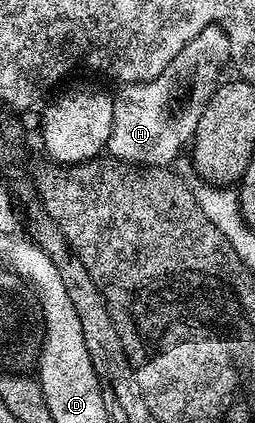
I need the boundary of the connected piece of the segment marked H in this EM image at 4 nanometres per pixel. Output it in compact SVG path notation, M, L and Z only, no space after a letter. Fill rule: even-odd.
M213 23L205 26L172 59L172 64L158 78L148 82L138 82L123 84L114 95L112 109L112 131L109 133L109 139L106 142L107 154L117 162L125 163L134 167L145 167L148 169L160 169L169 166L181 151L182 146L186 146L193 140L196 127L199 124L200 116L207 107L212 93L221 84L222 77L220 73L230 60L230 35L221 25ZM188 82L188 109L185 113L177 116L172 115L172 101L180 87Z

